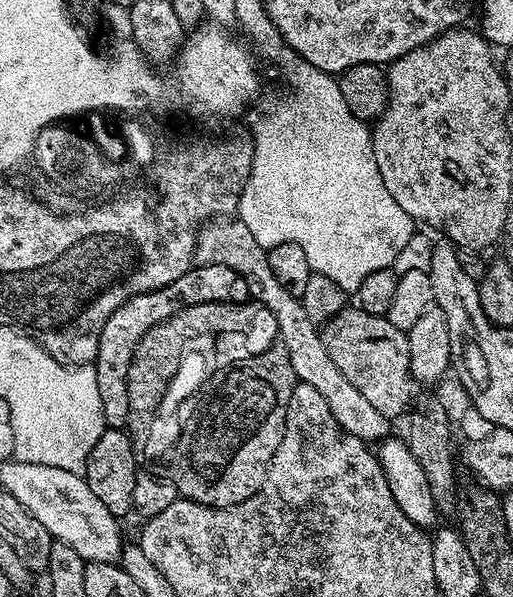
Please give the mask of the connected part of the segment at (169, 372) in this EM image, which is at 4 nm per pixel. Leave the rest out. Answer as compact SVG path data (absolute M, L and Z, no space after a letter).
M198 304L189 305L181 309L176 316L158 322L144 334L133 353L132 364L128 370L128 420L127 427L131 435L144 436L147 432L148 418L160 406L161 394L169 388L174 376L174 334L182 334L182 338L189 338L194 334L194 310Z

